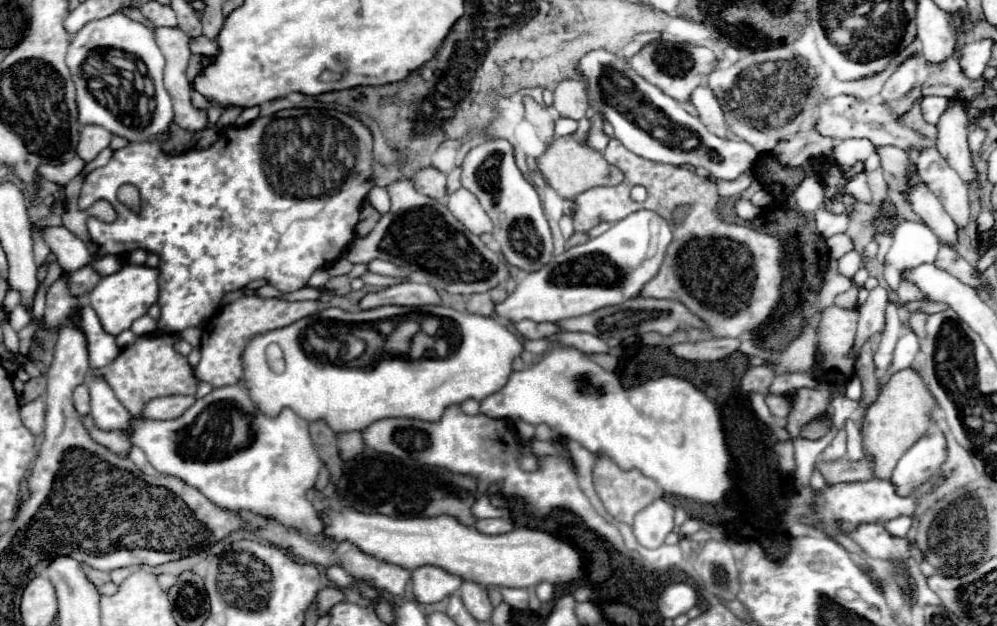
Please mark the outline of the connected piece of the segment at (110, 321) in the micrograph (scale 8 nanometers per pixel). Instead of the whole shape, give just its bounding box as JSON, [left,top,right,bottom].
[89,263,159,335]

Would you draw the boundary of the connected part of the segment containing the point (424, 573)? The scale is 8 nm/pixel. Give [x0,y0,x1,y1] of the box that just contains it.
[411,565,463,603]

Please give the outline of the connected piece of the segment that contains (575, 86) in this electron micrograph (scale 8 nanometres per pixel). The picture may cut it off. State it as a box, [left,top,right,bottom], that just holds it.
[553,79,589,119]

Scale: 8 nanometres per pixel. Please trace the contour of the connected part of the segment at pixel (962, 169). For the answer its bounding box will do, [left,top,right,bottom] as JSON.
[937,99,977,185]

